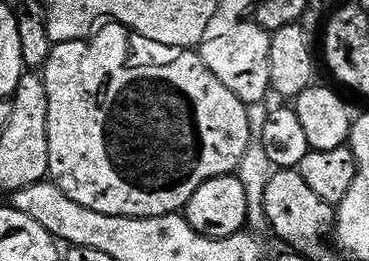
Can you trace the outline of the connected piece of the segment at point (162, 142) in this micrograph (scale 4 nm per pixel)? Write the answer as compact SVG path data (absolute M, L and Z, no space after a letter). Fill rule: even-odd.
M106 21L100 25L93 39L72 40L71 42L53 44L57 51L57 64L51 70L53 84L46 85L45 93L48 98L48 118L46 132L48 134L48 175L59 190L73 202L97 214L126 216L128 220L150 220L156 216L171 216L180 213L188 204L191 194L203 186L211 178L228 176L238 171L241 159L245 156L245 147L249 144L249 112L245 109L246 101L227 90L205 68L173 68L173 72L166 76L139 76L137 80L105 80L105 64L121 64L121 68L129 68L133 62L129 56L127 38L128 28L118 21Z

